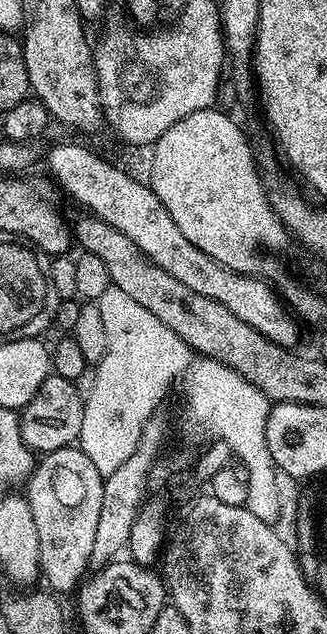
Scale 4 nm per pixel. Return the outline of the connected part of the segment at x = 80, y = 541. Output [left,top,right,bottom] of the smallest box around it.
[24,445,104,591]

